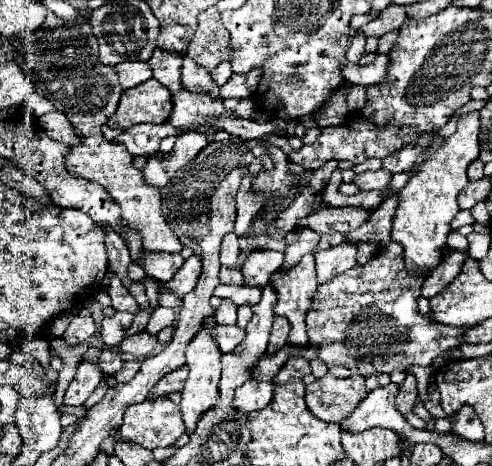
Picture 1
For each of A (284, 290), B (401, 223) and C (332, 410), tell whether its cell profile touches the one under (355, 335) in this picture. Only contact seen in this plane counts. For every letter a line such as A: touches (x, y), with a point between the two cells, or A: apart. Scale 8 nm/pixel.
A: touches (307, 313)
B: touches (404, 260)
C: touches (345, 377)

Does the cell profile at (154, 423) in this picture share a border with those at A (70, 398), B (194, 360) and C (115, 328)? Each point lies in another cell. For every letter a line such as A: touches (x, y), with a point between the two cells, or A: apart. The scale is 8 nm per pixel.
A: apart
B: touches (182, 418)
C: apart

